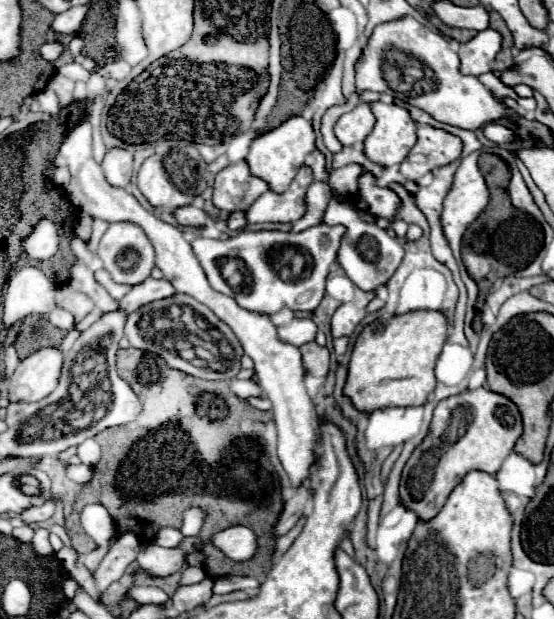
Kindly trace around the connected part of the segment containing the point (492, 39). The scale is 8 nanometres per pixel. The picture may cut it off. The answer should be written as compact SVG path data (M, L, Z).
M494 29L480 31L472 41L460 43L458 55L460 55L460 71L462 71L462 59L496 59L498 51L502 49L502 35Z

